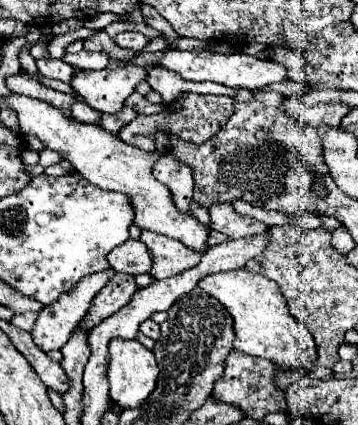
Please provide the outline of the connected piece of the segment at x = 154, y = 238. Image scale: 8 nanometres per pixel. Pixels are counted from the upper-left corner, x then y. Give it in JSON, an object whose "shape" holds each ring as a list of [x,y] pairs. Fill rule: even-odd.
{"shape":[[[143,231],[141,241],[149,247],[153,255],[151,275],[155,279],[167,279],[185,269],[191,269],[199,265],[199,259],[203,257],[203,253],[189,251],[189,247],[183,247],[183,243],[169,239],[165,235],[159,235],[159,233]]]}

